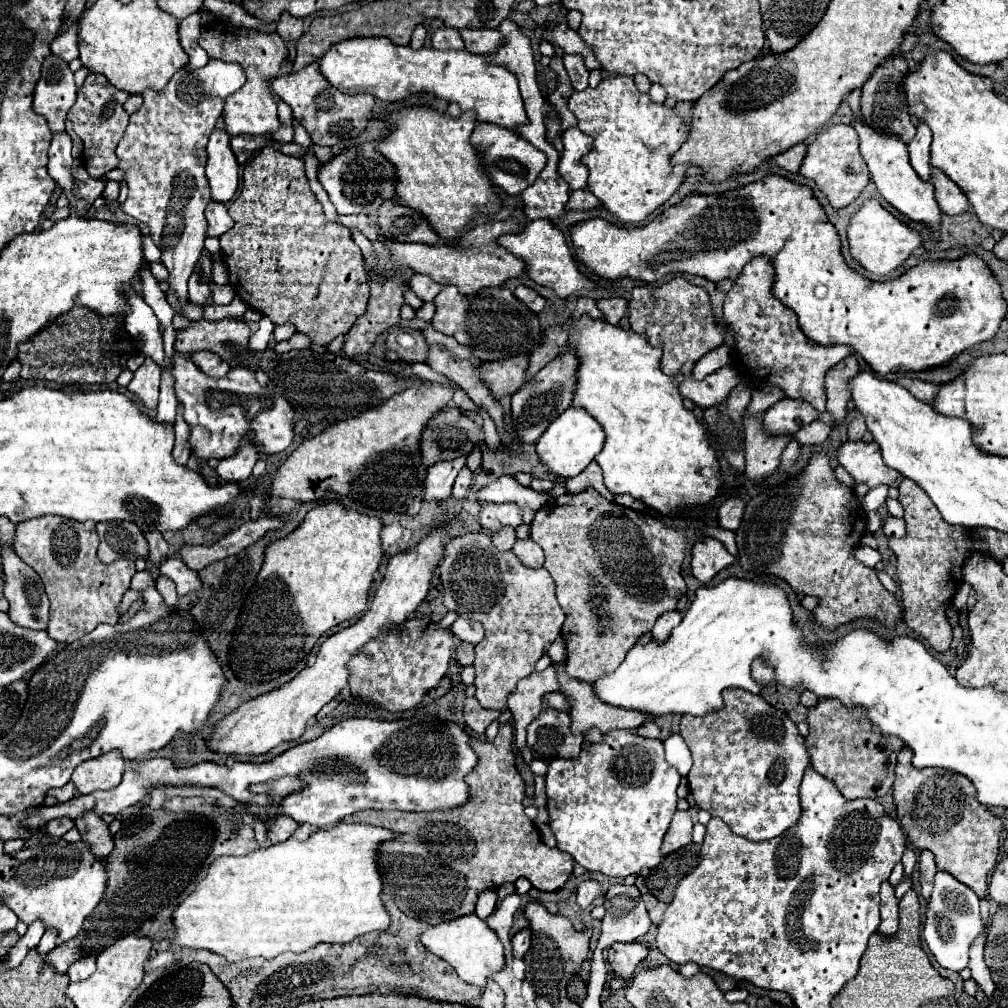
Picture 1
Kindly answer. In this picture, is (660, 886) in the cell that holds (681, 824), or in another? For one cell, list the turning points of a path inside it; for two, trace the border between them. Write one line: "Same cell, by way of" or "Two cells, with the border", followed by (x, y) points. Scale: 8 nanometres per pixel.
Two cells, with the border (664, 857), (692, 843)

